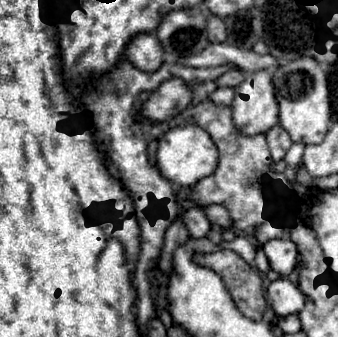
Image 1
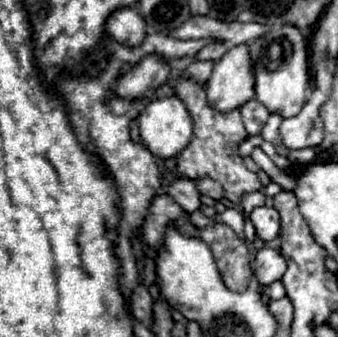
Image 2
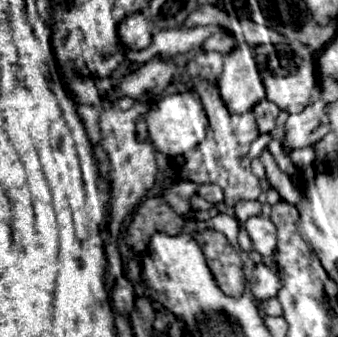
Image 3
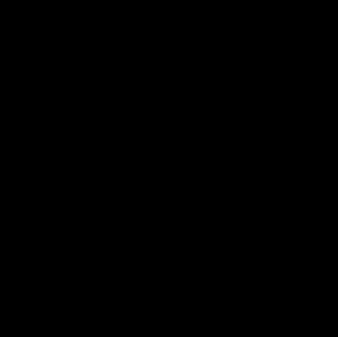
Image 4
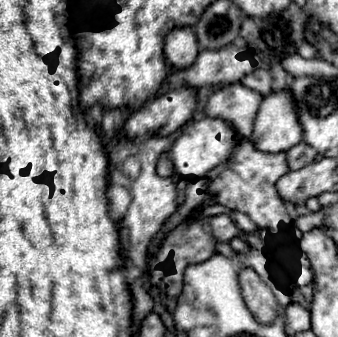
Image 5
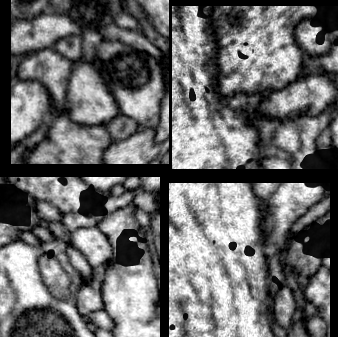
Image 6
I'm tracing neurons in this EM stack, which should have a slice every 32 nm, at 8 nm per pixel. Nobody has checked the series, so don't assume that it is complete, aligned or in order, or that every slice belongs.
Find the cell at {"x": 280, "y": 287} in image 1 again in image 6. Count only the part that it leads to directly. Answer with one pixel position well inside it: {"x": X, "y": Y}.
{"x": 90, "y": 300}

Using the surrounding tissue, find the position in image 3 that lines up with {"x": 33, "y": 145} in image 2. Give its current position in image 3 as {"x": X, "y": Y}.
{"x": 49, "y": 133}

